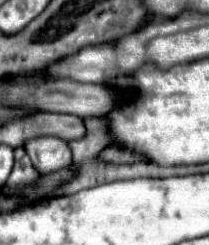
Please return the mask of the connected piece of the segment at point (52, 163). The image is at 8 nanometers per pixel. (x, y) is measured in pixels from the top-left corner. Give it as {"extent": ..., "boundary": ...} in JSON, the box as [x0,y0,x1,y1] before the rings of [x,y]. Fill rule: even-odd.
{"extent":[25,136,71,174],"boundary":[[[35,136],[25,140],[25,150],[31,156],[39,174],[55,172],[71,162],[69,142],[59,136]]]}

